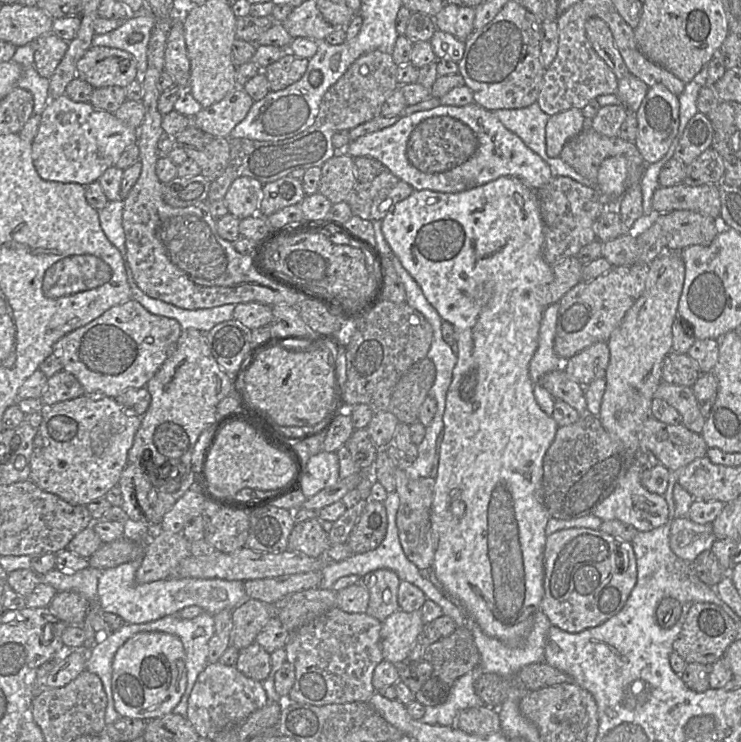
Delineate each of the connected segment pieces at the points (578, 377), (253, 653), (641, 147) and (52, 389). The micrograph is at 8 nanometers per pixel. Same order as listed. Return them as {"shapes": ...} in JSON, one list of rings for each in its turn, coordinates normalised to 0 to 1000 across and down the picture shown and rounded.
{"shapes":[[[[806,461],[767,484],[762,500],[785,520],[816,509],[823,474],[818,461]]],[[[343,865],[323,876],[317,899],[335,914],[355,919],[367,903],[364,881]]],[[[883,113],[874,117],[864,144],[857,151],[860,182],[856,190],[865,210],[873,221],[893,214],[916,182],[916,135],[896,115]]],[[[82,499],[66,508],[55,539],[62,549],[104,536],[115,530],[111,519],[96,503]]]]}

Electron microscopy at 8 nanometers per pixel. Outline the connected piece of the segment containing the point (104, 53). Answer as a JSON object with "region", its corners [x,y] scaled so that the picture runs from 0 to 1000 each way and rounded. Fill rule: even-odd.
{"region":[[[123,62],[104,85],[104,104],[126,119],[169,119],[185,105],[185,84],[171,69],[146,62]]]}

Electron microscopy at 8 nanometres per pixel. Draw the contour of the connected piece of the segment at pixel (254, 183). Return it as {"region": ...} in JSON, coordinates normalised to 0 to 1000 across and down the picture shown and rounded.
{"region":[[[325,237],[310,249],[302,270],[308,286],[328,295],[350,286],[355,248],[348,243]]]}

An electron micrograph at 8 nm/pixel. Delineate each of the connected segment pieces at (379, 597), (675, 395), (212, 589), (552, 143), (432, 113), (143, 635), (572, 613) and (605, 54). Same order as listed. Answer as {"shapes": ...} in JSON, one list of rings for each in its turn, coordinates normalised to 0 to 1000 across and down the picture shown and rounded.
{"shapes":[[[[510,767],[494,774],[487,780],[498,796],[498,815],[494,827],[517,838],[524,830],[538,822],[537,775],[524,767]]],[[[893,513],[883,531],[910,549],[920,563],[920,571],[930,580],[945,585],[954,561],[947,557],[947,547],[941,540],[934,523]]],[[[184,752],[151,765],[135,768],[132,776],[131,801],[136,821],[162,830],[169,841],[204,838],[262,815],[289,829],[302,821],[316,821],[337,807],[325,782],[223,779],[201,786],[185,786],[182,774],[189,760],[190,752]]],[[[771,146],[742,155],[735,173],[737,206],[741,212],[754,212],[761,194],[787,174],[789,156],[779,146]]],[[[641,137],[564,150],[525,171],[483,185],[464,205],[476,213],[509,214],[559,256],[614,260],[677,237],[700,240],[715,253],[726,255],[748,237],[742,224],[684,174],[665,150]]],[[[188,852],[155,880],[151,892],[151,937],[162,965],[206,969],[231,961],[252,922],[251,881],[243,861],[223,852]]],[[[794,712],[758,713],[737,726],[730,822],[760,850],[781,853],[830,830],[858,784],[858,749],[850,730]]],[[[807,23],[789,31],[791,49],[803,70],[816,82],[834,106],[850,98],[833,66],[821,34]]]]}

